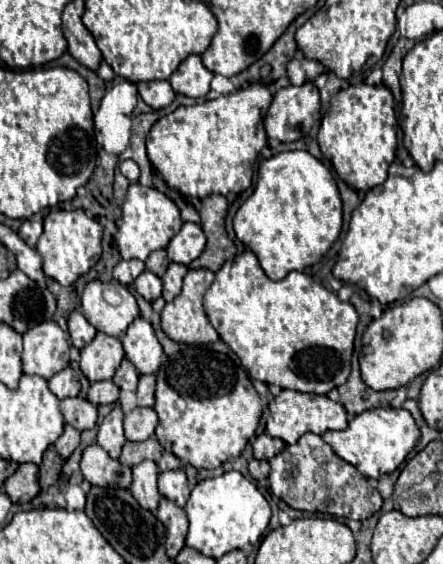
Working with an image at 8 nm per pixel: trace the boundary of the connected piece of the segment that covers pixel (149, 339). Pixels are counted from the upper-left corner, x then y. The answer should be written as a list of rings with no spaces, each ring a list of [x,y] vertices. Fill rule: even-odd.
[[[137,317],[129,325],[121,343],[125,349],[125,357],[135,365],[139,375],[149,375],[159,369],[163,359],[163,349],[155,337],[153,327],[147,321]]]

